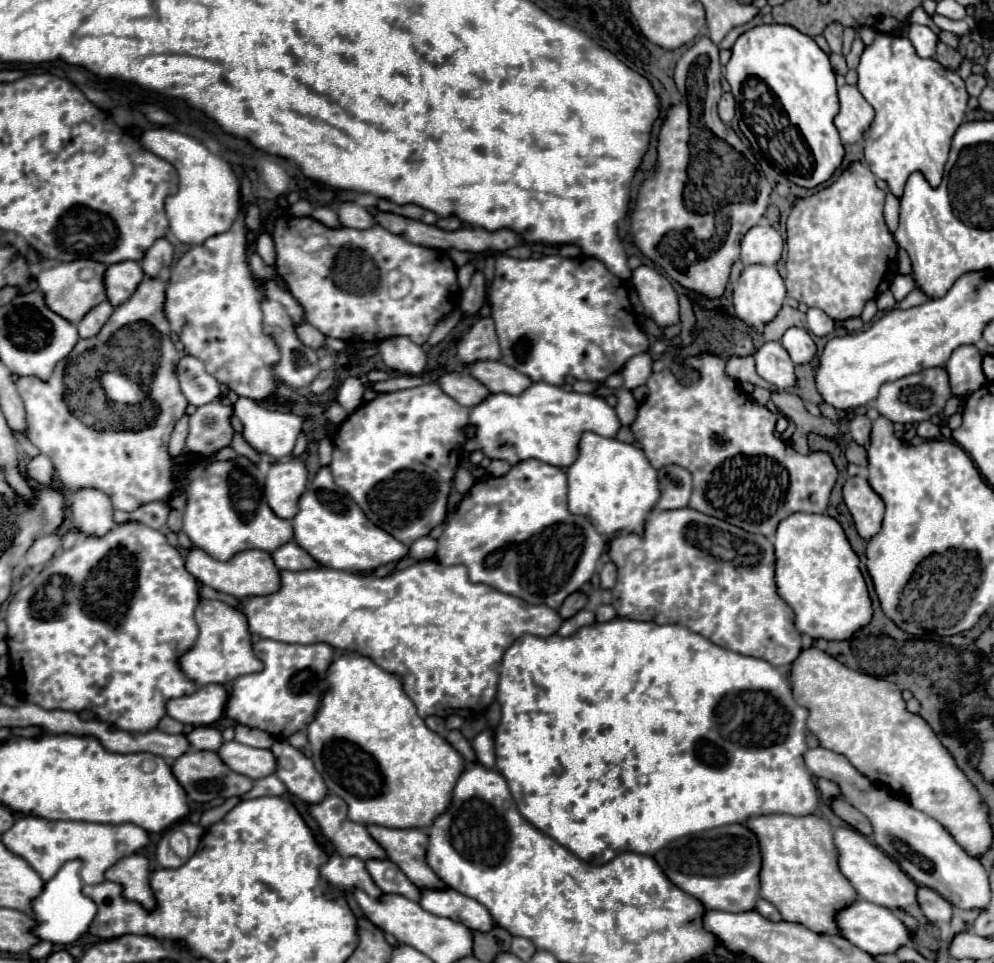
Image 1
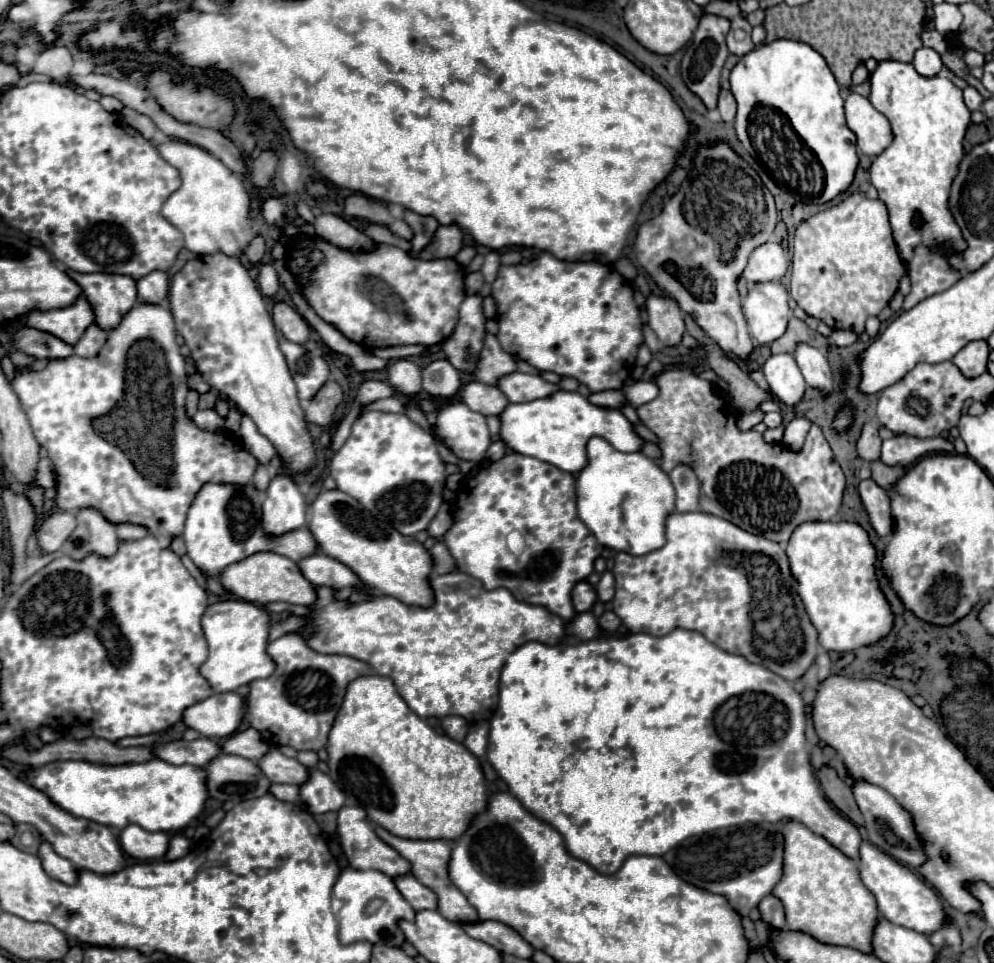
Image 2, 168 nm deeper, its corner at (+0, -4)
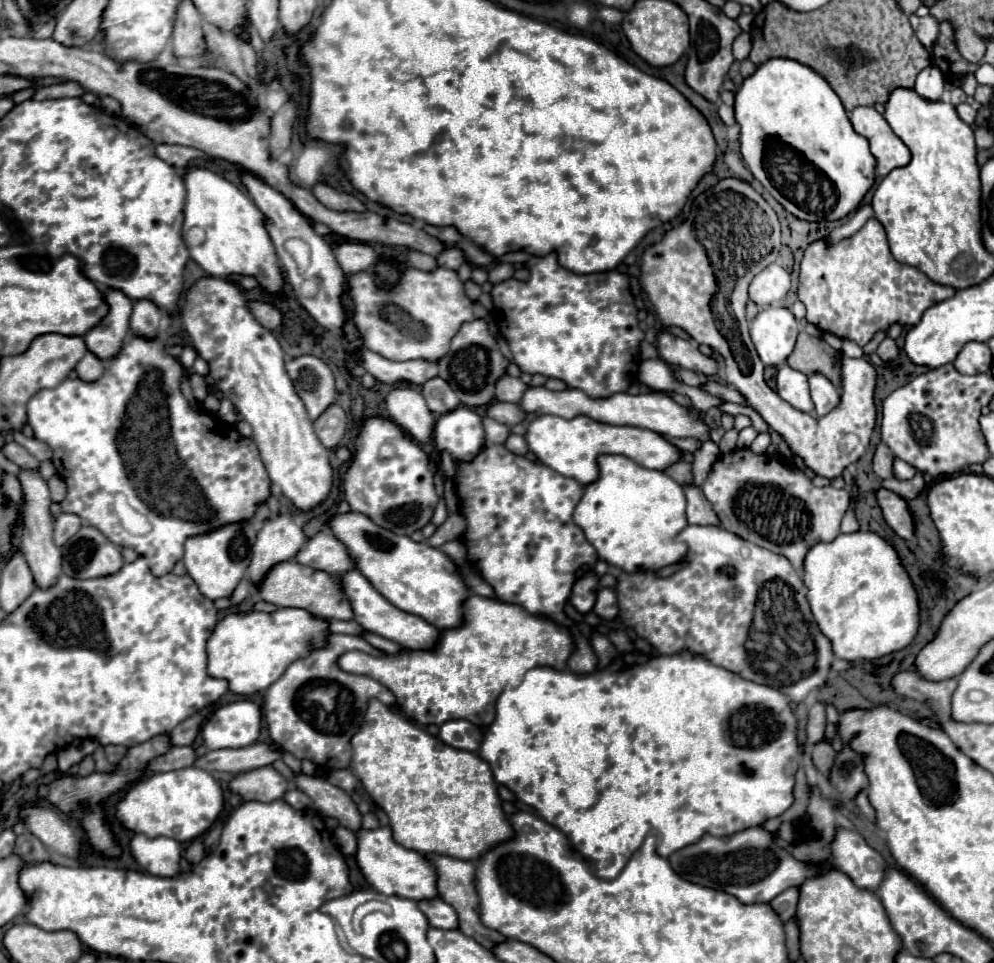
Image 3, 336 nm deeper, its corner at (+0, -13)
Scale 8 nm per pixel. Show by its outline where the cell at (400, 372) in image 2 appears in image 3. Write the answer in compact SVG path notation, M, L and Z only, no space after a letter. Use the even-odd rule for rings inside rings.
M395 387L387 399L387 411L389 417L401 425L415 441L427 443L433 433L435 417L429 411L423 395L415 391L413 387Z

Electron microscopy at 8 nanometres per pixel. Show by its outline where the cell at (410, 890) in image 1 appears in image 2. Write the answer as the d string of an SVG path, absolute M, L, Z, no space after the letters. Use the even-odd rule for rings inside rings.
M399 876L395 878L395 884L399 892L405 896L405 900L415 908L415 910L435 910L437 908L437 896L431 888L423 886L415 876Z

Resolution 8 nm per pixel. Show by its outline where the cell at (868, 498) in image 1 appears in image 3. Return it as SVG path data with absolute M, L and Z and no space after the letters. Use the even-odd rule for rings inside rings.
M879 489L875 493L877 503L881 507L885 523L893 529L893 533L901 539L911 539L913 537L913 521L907 511L907 503L893 491Z

